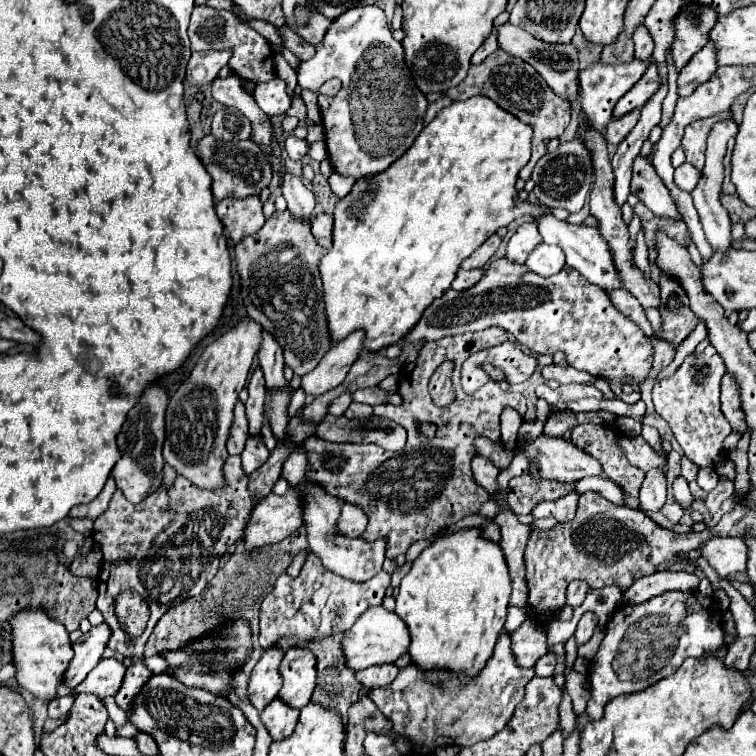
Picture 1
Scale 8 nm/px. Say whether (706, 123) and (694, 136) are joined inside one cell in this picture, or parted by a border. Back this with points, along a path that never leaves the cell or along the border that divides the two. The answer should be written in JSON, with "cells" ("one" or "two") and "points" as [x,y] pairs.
{"cells":"one","points":[[702,131]]}

